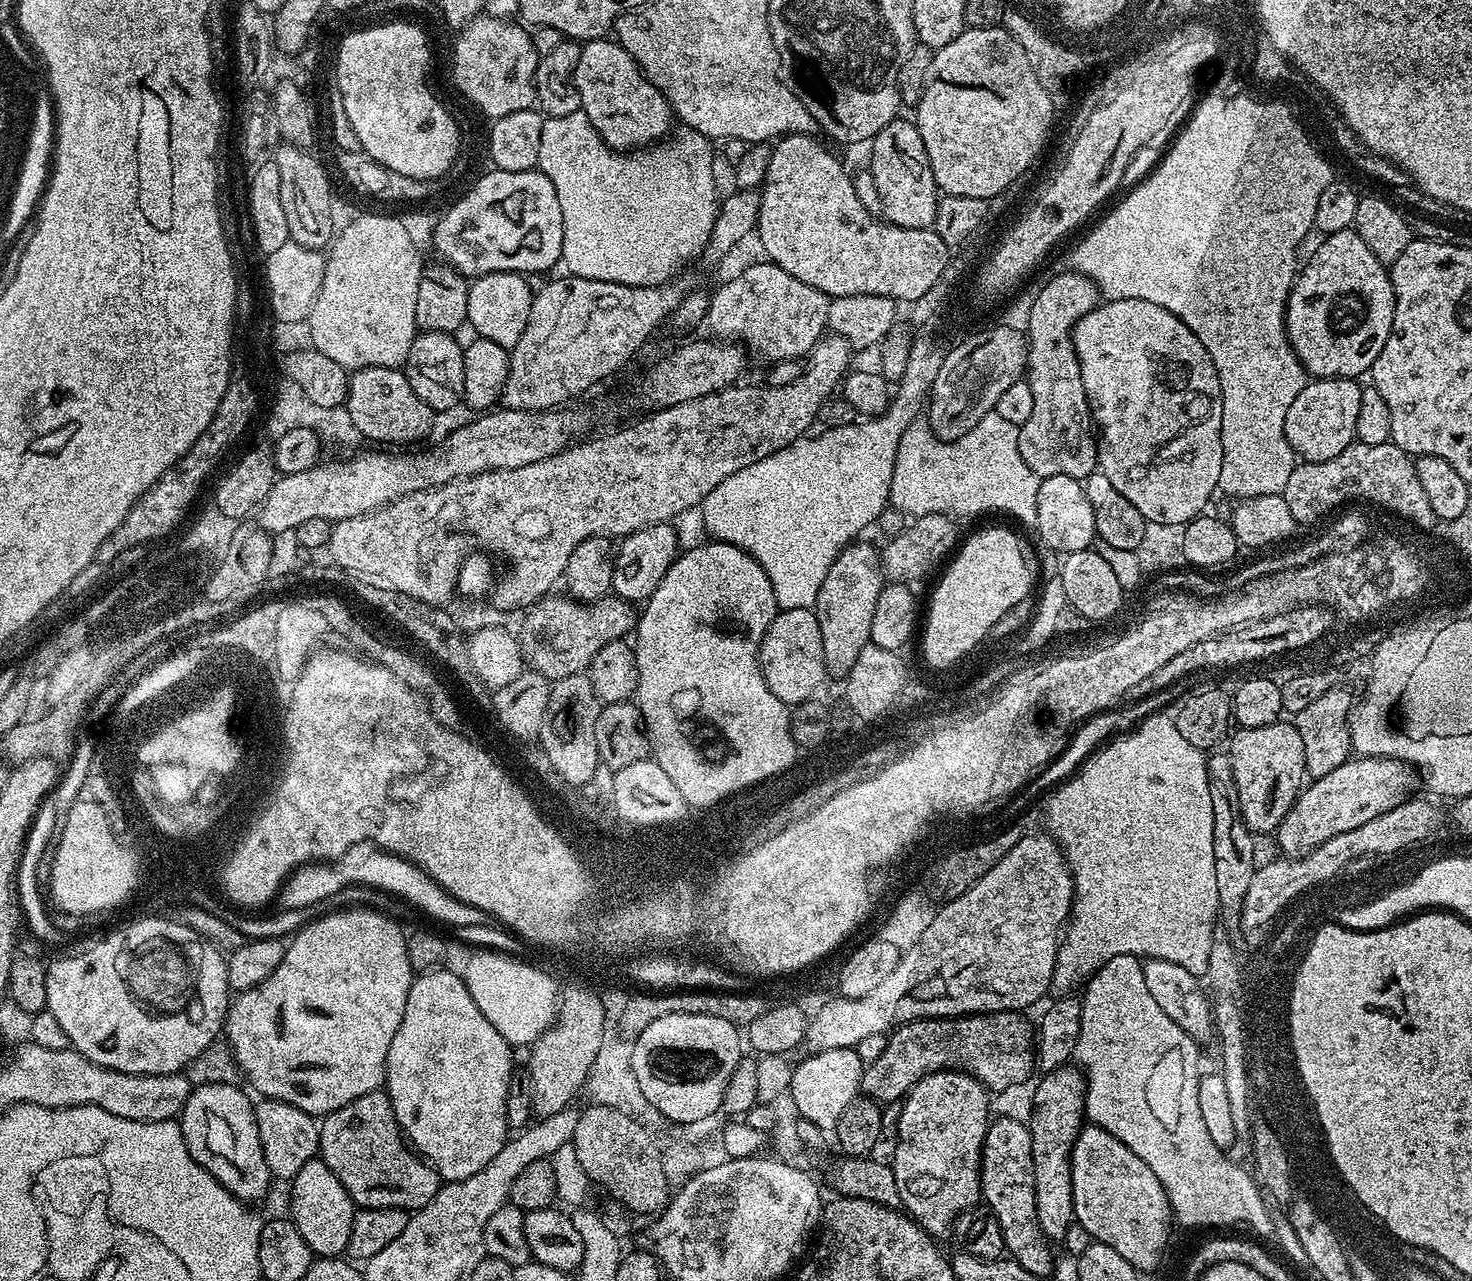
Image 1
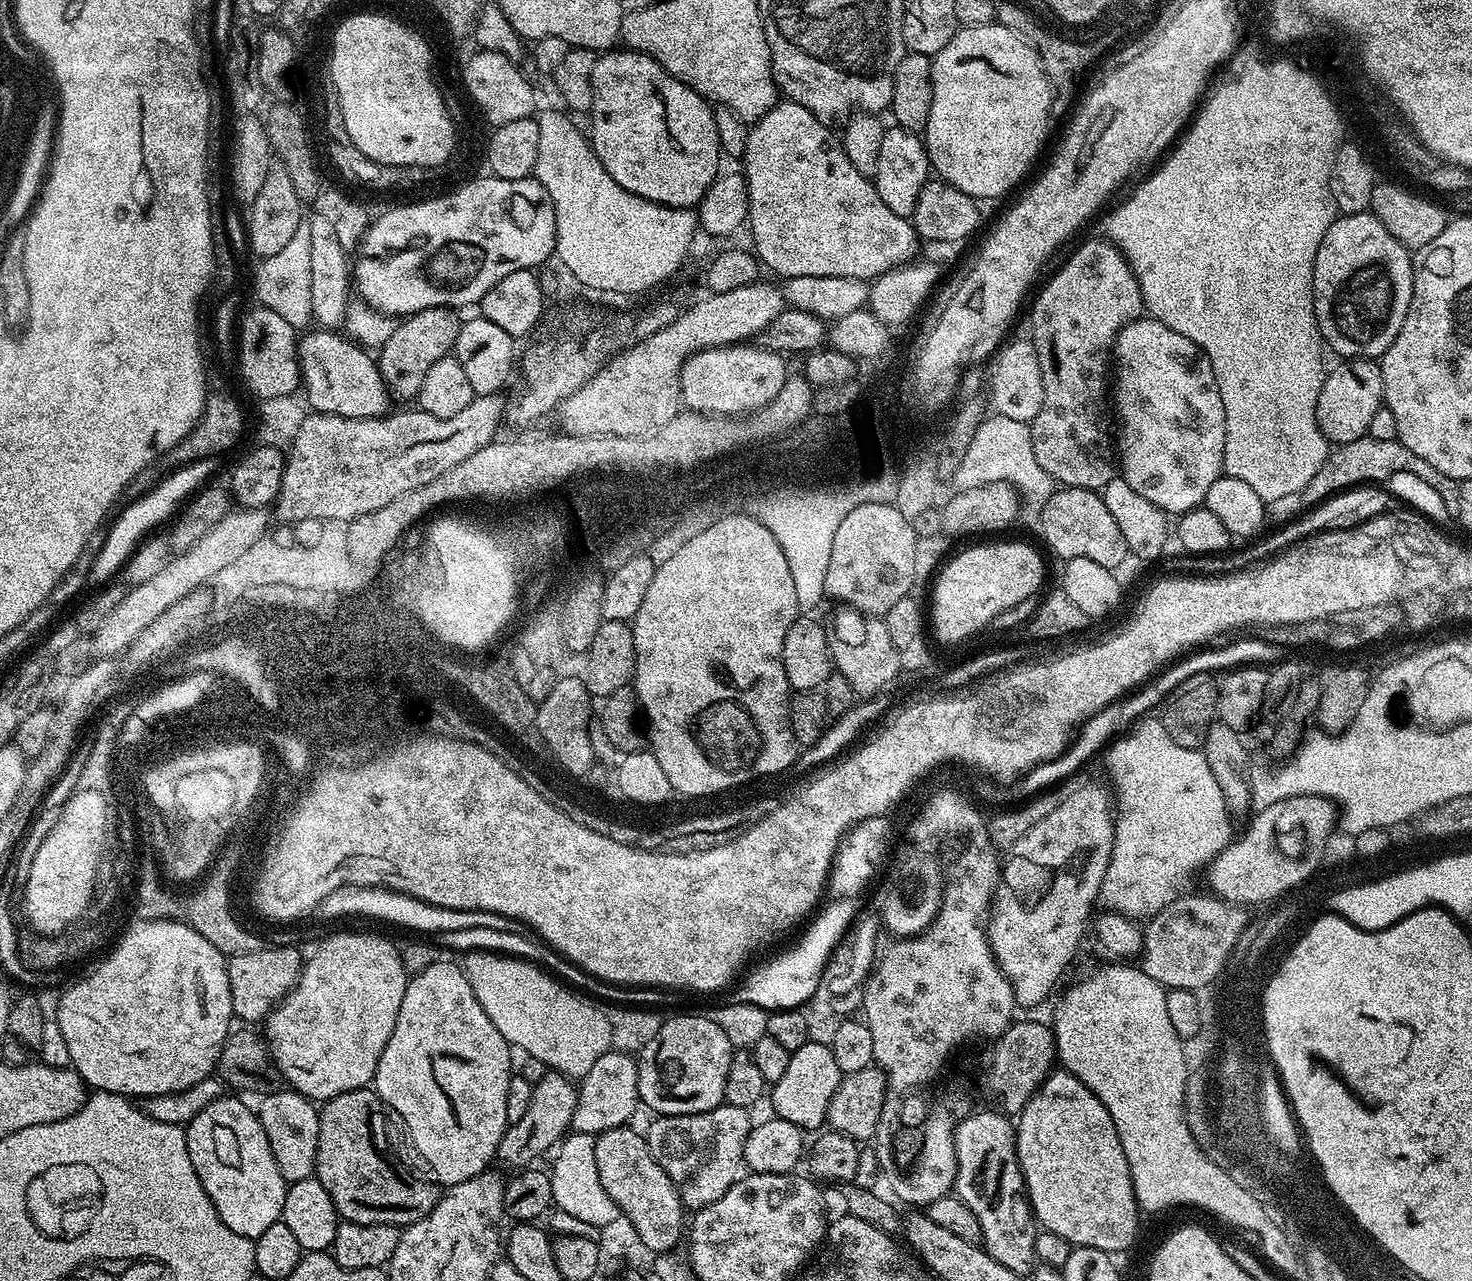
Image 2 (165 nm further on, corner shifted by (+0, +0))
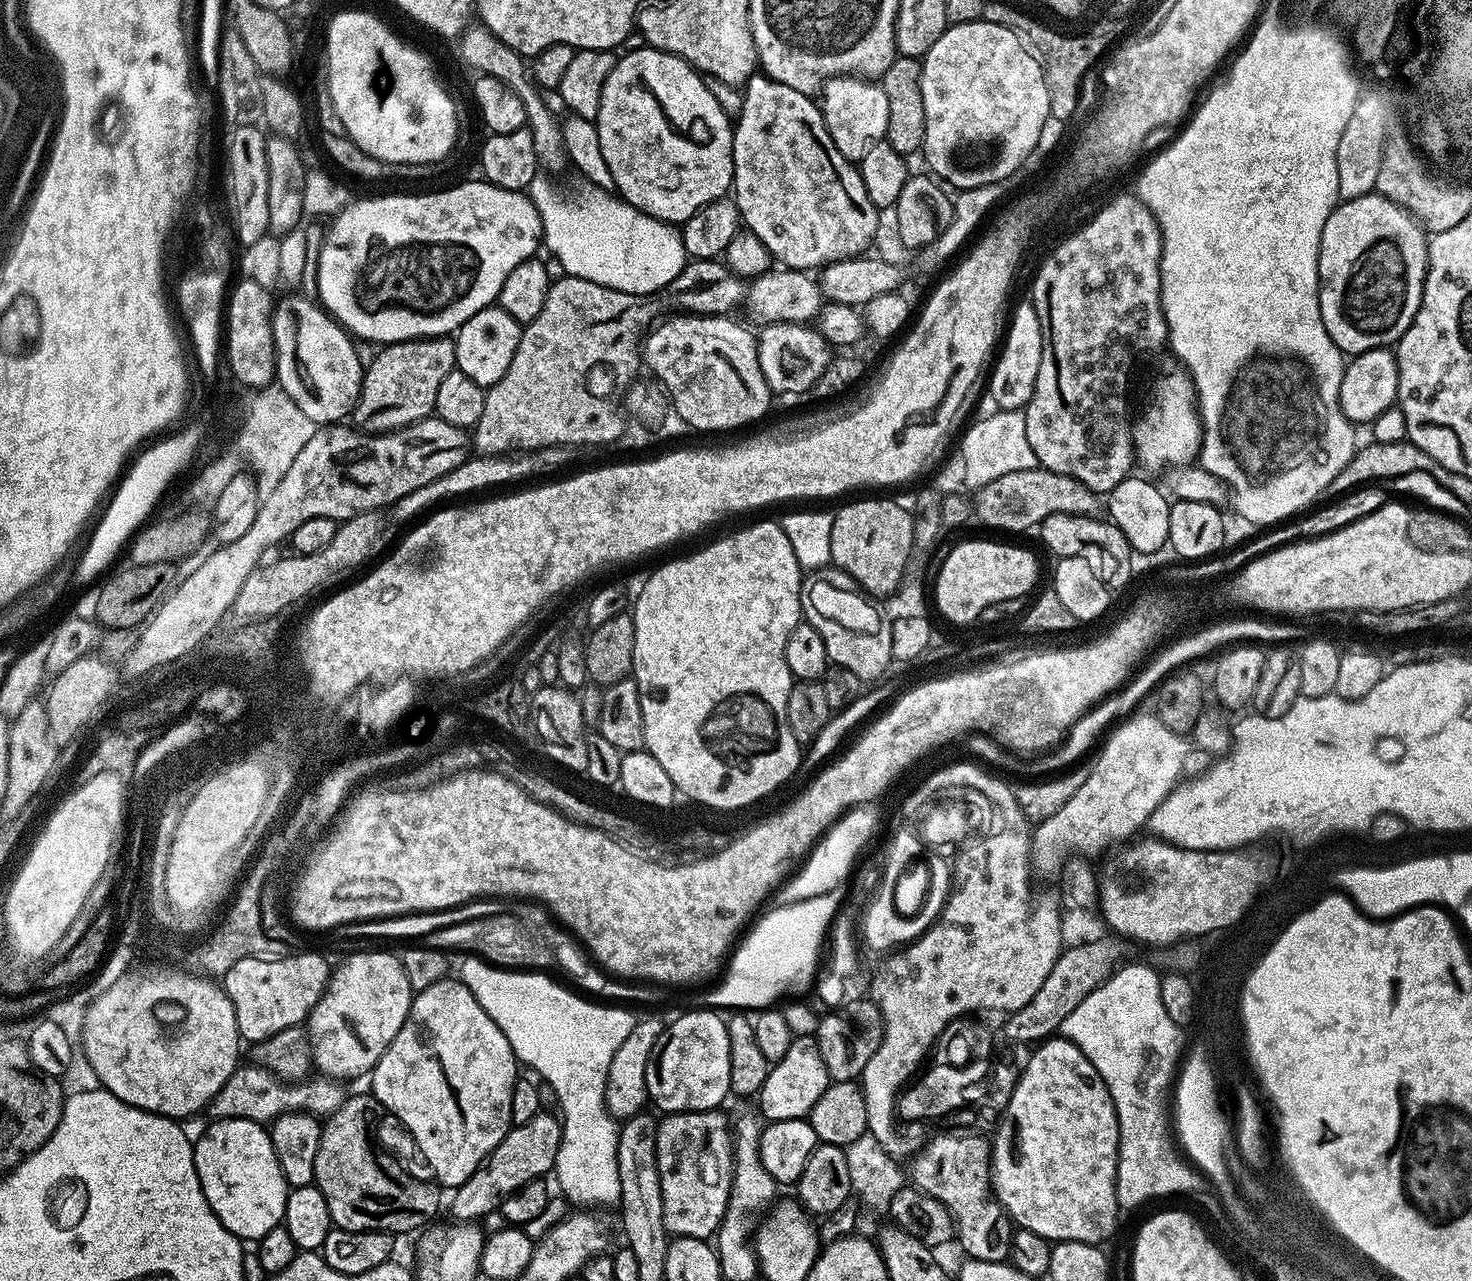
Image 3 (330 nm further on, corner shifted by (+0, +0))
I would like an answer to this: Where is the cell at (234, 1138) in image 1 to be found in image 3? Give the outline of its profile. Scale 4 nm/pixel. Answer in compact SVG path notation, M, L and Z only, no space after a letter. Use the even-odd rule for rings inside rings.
M212 1120L209 1125L192 1149L202 1194L206 1194L206 1202L210 1202L214 1214L222 1226L226 1226L226 1230L230 1230L241 1241L258 1242L270 1234L270 1230L281 1227L290 1191L282 1174L282 1166L278 1166L278 1154L274 1154L269 1129L253 1120Z

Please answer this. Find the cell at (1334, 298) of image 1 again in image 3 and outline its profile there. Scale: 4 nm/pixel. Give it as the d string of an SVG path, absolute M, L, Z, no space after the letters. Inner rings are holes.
M1369 194L1336 205L1322 230L1318 278L1322 322L1341 352L1388 348L1411 326L1424 294L1429 241L1420 220L1386 196Z

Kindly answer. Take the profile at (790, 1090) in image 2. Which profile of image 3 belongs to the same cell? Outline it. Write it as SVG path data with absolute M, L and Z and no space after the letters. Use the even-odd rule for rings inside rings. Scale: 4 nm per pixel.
M797 1036L793 1039L790 1050L782 1054L780 1060L769 1067L768 1077L758 1093L760 1100L759 1115L765 1121L799 1120L807 1117L809 1110L822 1098L830 1083L826 1062L822 1062L820 1042L816 1036Z

